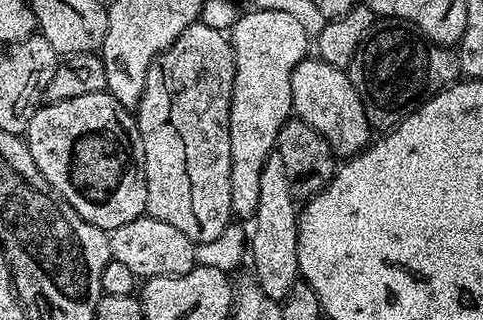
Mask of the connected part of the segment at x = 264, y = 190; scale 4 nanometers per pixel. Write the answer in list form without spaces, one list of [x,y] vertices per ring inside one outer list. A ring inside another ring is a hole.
[[[277,152],[267,158],[261,172],[261,192],[257,199],[257,212],[249,230],[249,262],[255,265],[254,281],[259,283],[264,299],[282,303],[295,282],[300,281],[299,257],[299,214],[297,199],[291,192],[291,182],[285,176],[285,164]]]

